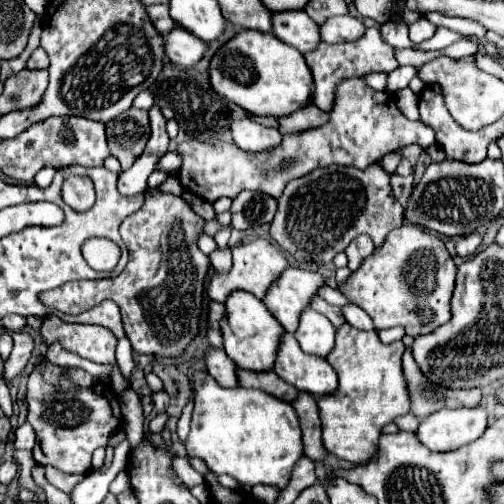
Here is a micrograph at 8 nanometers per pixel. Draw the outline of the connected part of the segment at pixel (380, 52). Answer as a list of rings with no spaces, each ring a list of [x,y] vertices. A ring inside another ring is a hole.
[[[367,28],[365,34],[355,42],[339,42],[339,44],[321,42],[315,50],[305,52],[303,56],[313,74],[313,84],[315,84],[313,104],[321,110],[331,108],[335,84],[339,84],[341,80],[353,78],[353,76],[363,76],[367,72],[391,72],[399,66],[399,62],[395,60],[395,54],[393,54],[393,46],[381,38],[381,32],[377,28]]]

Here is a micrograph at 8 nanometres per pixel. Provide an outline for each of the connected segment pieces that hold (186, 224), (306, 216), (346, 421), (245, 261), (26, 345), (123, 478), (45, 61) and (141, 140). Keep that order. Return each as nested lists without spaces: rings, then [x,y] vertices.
[[[155,188],[151,196],[145,196],[143,208],[121,224],[121,238],[129,250],[129,262],[119,276],[67,282],[61,288],[45,292],[41,300],[65,314],[81,314],[109,298],[121,310],[123,328],[135,352],[179,356],[197,334],[203,282],[209,270],[209,258],[197,248],[201,230],[203,218],[191,212],[191,206],[183,198],[163,194]]]
[[[371,164],[365,170],[329,166],[313,170],[285,186],[269,234],[273,242],[277,240],[277,248],[295,260],[329,264],[355,236],[369,234],[375,246],[381,246],[385,236],[401,224],[403,206],[397,204],[389,186],[389,174],[379,164]]]
[[[347,322],[337,328],[335,346],[327,354],[327,362],[339,376],[339,388],[331,394],[317,396],[327,452],[353,464],[365,464],[375,454],[381,428],[393,422],[395,416],[409,412],[409,396],[401,372],[403,350],[403,342],[383,344],[375,330],[357,330]]]
[[[253,240],[249,244],[241,244],[231,248],[233,252],[233,266],[229,272],[221,274],[221,272],[213,272],[209,286],[207,286],[207,296],[215,302],[225,302],[227,296],[233,290],[247,290],[251,294],[255,294],[257,298],[263,298],[267,288],[277,280],[277,276],[289,266],[289,262],[285,260],[285,256],[269,242],[269,240]]]
[[[13,332],[13,340],[15,346],[13,346],[12,359],[8,359],[8,365],[4,365],[4,379],[7,383],[23,372],[35,346],[33,336],[29,336],[27,332]]]
[[[121,470],[121,472],[117,474],[117,478],[111,482],[109,492],[111,492],[113,496],[119,496],[121,492],[125,492],[125,490],[129,490],[129,488],[131,488],[131,484],[127,484],[127,472]]]
[[[37,48],[33,54],[31,54],[31,58],[29,58],[29,62],[27,62],[27,68],[47,68],[49,66],[49,56],[47,56],[47,52],[43,50],[43,48]]]
[[[129,108],[123,116],[107,122],[107,142],[111,154],[121,162],[123,170],[131,168],[131,164],[143,154],[149,132],[147,110]]]

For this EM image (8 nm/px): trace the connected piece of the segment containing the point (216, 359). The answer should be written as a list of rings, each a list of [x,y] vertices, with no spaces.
[[[209,348],[205,352],[205,366],[209,370],[209,374],[217,380],[217,384],[221,386],[237,386],[235,380],[235,362],[221,350],[221,348]]]

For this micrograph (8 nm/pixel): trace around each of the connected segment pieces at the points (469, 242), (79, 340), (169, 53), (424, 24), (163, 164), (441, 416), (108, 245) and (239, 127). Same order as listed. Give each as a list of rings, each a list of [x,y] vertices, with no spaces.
[[[467,234],[467,236],[459,236],[455,242],[457,242],[457,254],[461,258],[471,258],[479,252],[481,236],[479,234]]]
[[[47,316],[41,326],[41,336],[47,344],[59,340],[65,350],[79,354],[97,364],[115,364],[115,334],[97,324],[69,324],[57,316]]]
[[[175,26],[169,34],[165,34],[163,40],[165,40],[165,46],[163,46],[165,56],[169,58],[169,62],[185,68],[195,66],[207,48],[203,40],[199,40],[197,36],[193,36],[191,32],[179,26]]]
[[[427,18],[417,20],[417,22],[413,22],[413,24],[409,26],[409,38],[415,40],[415,44],[429,40],[433,34],[435,34],[435,24],[429,22]]]
[[[167,152],[165,156],[161,156],[159,162],[157,162],[157,170],[167,172],[167,174],[175,174],[179,170],[179,154],[177,152]]]
[[[443,408],[421,420],[417,438],[433,452],[447,452],[477,440],[487,428],[487,412],[475,408]]]
[[[87,240],[83,244],[83,258],[93,270],[113,270],[119,254],[119,248],[111,240]]]
[[[249,118],[235,120],[231,124],[231,134],[233,134],[235,144],[243,150],[249,150],[249,152],[259,152],[259,150],[273,148],[283,138],[277,128],[261,126],[255,120],[249,120]]]

